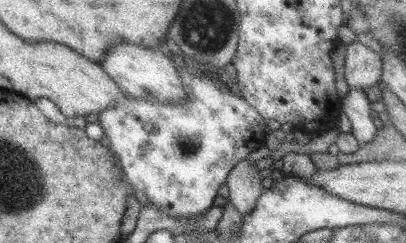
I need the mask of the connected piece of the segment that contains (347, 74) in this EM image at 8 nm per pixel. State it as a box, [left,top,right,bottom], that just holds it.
[343,40,381,90]

